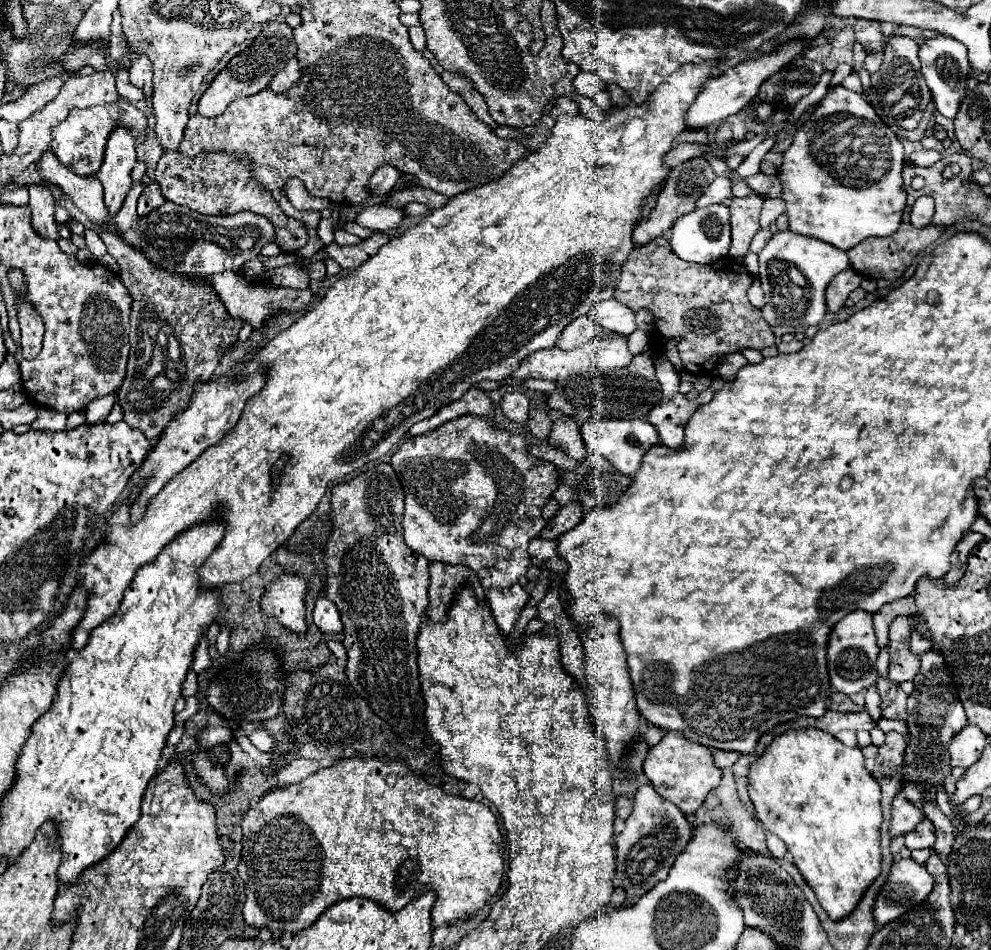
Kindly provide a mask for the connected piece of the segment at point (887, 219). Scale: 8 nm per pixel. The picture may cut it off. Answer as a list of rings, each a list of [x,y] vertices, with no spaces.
[[[843,85],[829,87],[809,119],[795,131],[793,143],[783,153],[783,163],[777,171],[777,179],[783,185],[781,199],[785,201],[789,231],[821,239],[843,251],[865,241],[867,237],[891,235],[897,231],[905,209],[907,193],[901,177],[903,165],[903,143],[887,123],[877,119],[877,113],[863,99],[863,95],[849,91]]]

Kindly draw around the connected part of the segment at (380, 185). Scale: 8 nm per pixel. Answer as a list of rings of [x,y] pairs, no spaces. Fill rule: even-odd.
[[[383,163],[375,173],[373,177],[369,179],[369,189],[375,193],[375,195],[383,195],[383,193],[389,193],[395,183],[401,179],[401,171],[397,171],[397,167],[393,165],[387,165]]]

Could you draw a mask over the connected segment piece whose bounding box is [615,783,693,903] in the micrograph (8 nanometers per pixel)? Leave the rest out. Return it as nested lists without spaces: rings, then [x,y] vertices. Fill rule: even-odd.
[[[641,785],[635,795],[635,805],[631,815],[625,819],[623,831],[615,837],[615,857],[617,857],[617,883],[627,891],[627,903],[635,903],[643,893],[647,893],[655,883],[663,881],[675,863],[677,855],[693,837],[693,827],[687,823],[681,809],[657,795],[653,785]]]

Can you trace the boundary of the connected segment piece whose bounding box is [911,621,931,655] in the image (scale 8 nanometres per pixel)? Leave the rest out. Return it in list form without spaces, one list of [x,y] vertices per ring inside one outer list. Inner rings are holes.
[[[911,621],[911,651],[913,651],[915,655],[923,655],[923,653],[929,651],[929,649],[931,649],[931,641],[925,639],[925,637],[921,637],[921,635],[913,629],[913,621]]]

